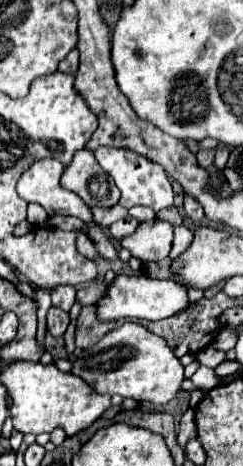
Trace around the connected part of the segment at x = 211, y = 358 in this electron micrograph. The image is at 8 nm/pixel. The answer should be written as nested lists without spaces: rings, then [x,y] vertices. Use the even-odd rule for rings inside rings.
[[[205,347],[205,349],[197,355],[197,361],[199,361],[201,365],[207,365],[207,367],[217,367],[221,361],[225,361],[225,353],[215,351],[213,347]]]

